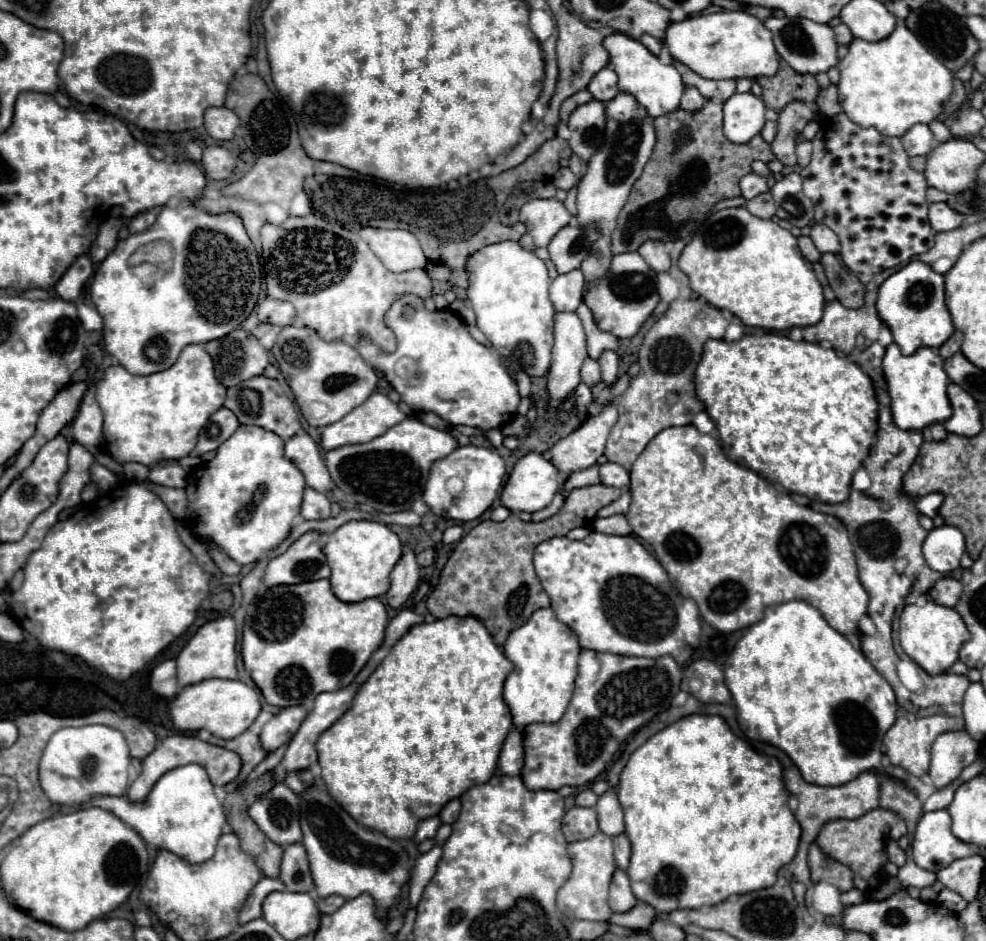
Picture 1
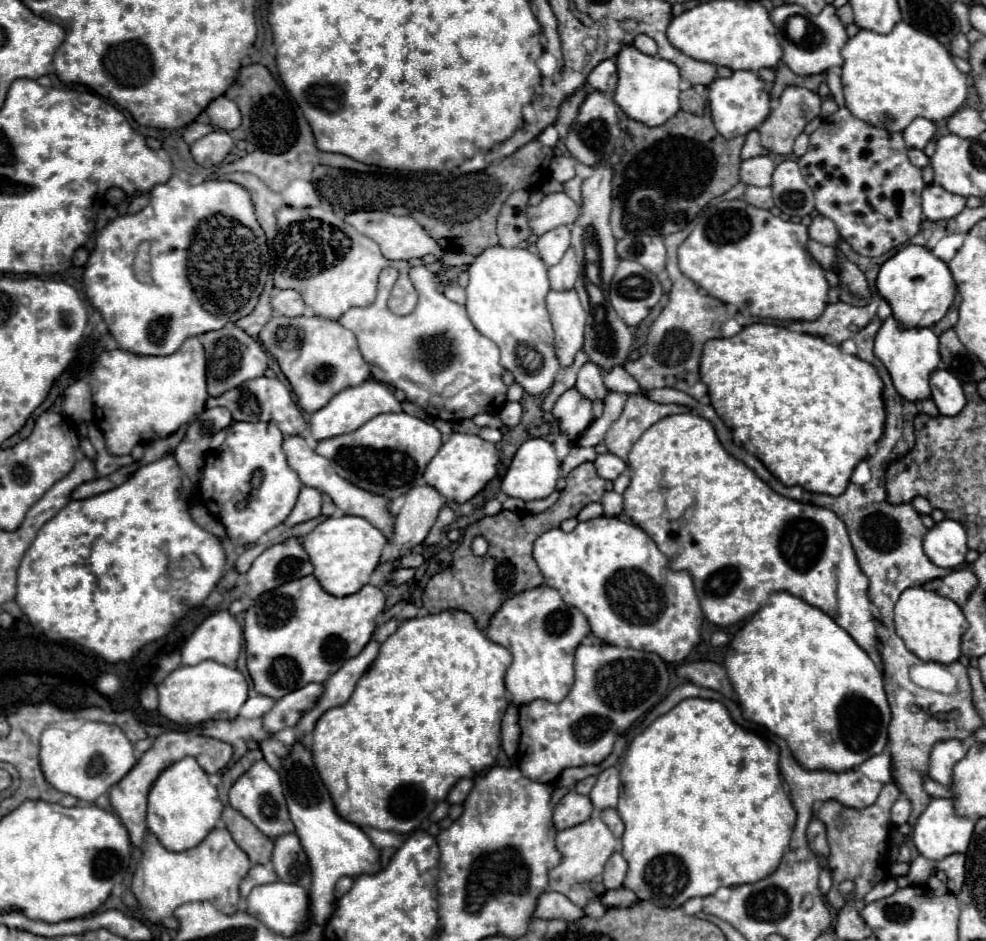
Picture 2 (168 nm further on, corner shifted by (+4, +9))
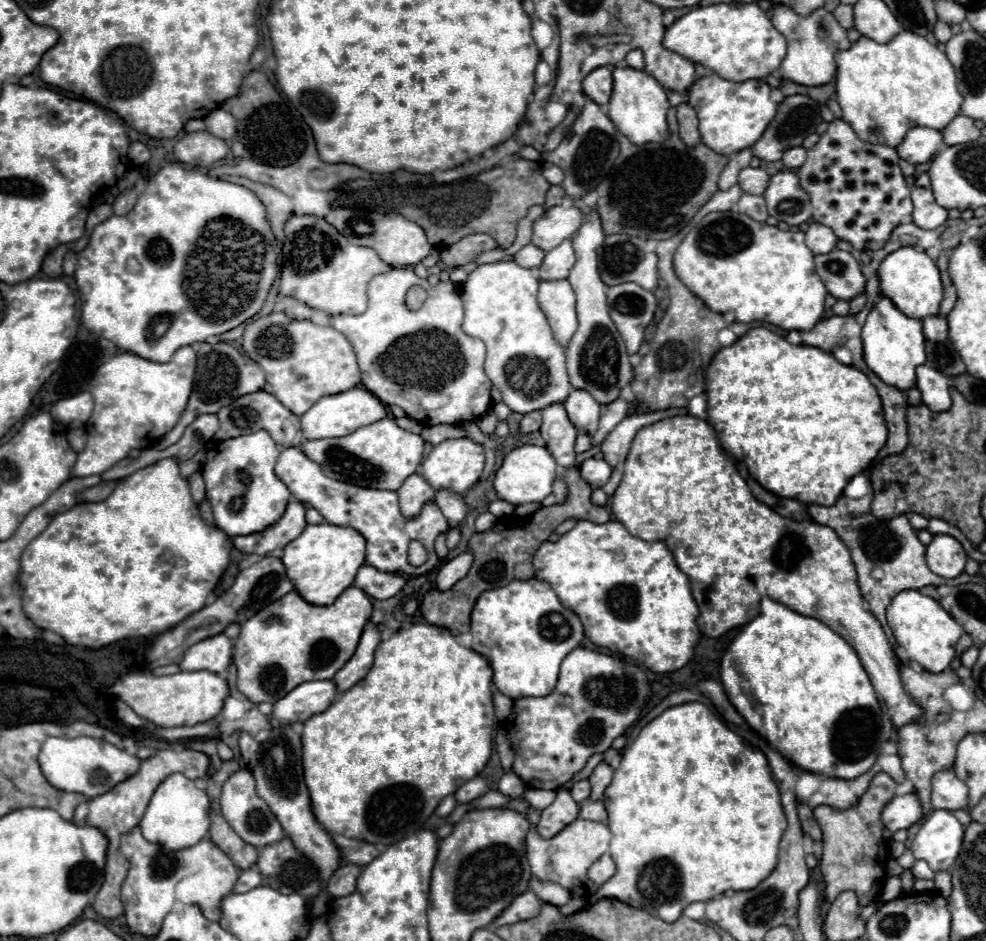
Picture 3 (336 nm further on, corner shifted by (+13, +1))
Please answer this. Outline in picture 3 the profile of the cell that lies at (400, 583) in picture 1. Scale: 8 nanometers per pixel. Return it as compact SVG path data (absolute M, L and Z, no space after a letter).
M418 473L408 477L408 481L404 481L404 485L398 489L400 509L406 519L418 517L422 507L434 501L434 497L436 497L436 491Z

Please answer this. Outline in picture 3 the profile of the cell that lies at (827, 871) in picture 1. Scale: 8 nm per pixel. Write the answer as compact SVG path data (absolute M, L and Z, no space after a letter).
M804 803L798 805L798 817L800 817L800 823L802 823L802 831L808 837L812 837L814 841L822 841L822 831L820 831L820 827L818 827L814 815L812 815L812 809L808 805L804 805Z

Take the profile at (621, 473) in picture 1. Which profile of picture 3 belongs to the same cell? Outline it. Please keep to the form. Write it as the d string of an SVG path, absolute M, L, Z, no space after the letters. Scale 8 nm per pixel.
M586 459L580 465L580 473L596 489L596 487L602 487L610 479L612 469L604 459Z

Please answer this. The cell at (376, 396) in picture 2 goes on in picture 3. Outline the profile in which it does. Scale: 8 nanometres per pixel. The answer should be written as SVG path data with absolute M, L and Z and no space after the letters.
M362 385L338 393L338 395L328 395L322 397L318 403L314 403L304 415L302 415L302 433L304 439L330 439L330 437L344 437L352 431L356 431L358 427L370 425L372 421L380 421L386 419L388 411L384 407L384 403L370 393L368 389L364 389Z

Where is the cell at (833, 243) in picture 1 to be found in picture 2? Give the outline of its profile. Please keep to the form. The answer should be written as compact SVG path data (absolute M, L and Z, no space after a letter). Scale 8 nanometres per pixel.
M823 215L813 217L813 221L809 225L809 237L817 243L823 243L823 245L837 245L837 241L839 241L837 227L833 225L831 219L827 219Z

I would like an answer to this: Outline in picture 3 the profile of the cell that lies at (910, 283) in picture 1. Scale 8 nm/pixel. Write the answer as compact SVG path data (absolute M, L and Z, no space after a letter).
M900 247L898 251L890 253L882 261L882 265L878 269L878 279L880 279L882 295L888 297L906 317L922 321L922 319L938 313L944 291L942 291L942 281L940 281L938 267L926 255L926 251L916 249L916 247Z

